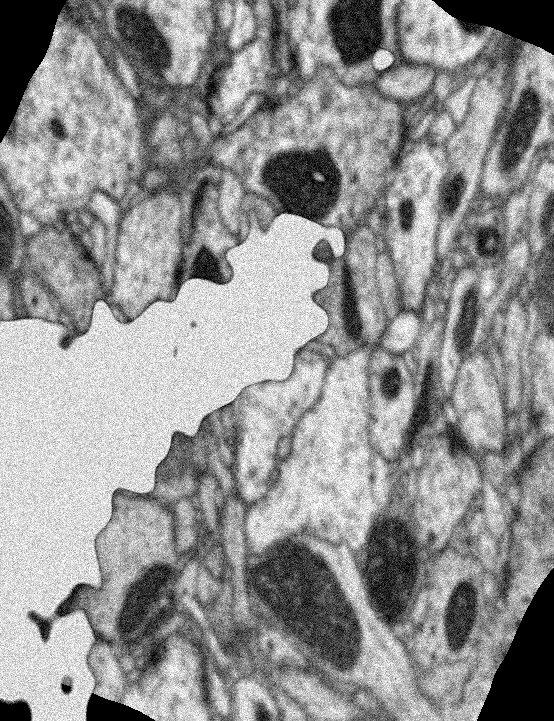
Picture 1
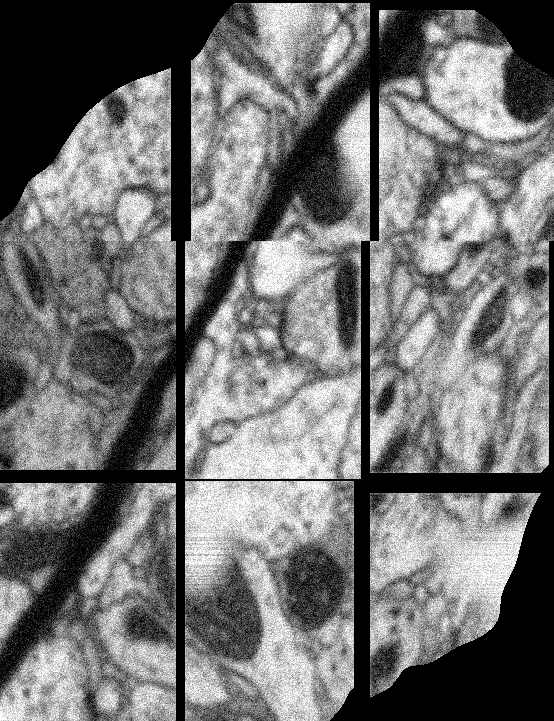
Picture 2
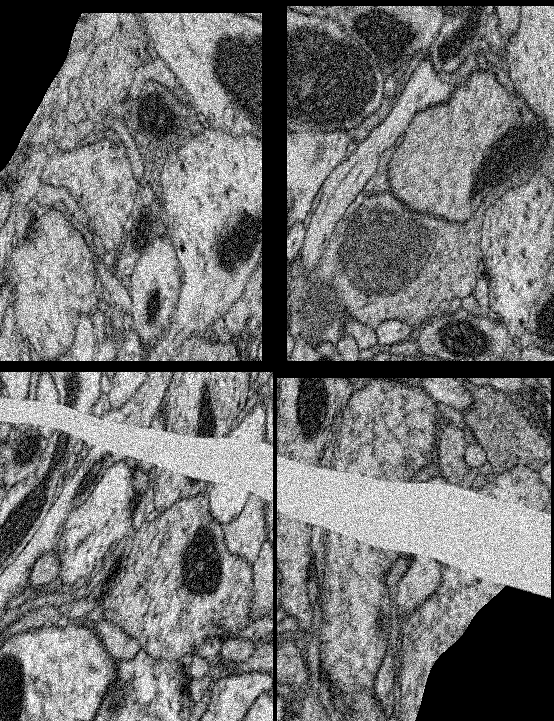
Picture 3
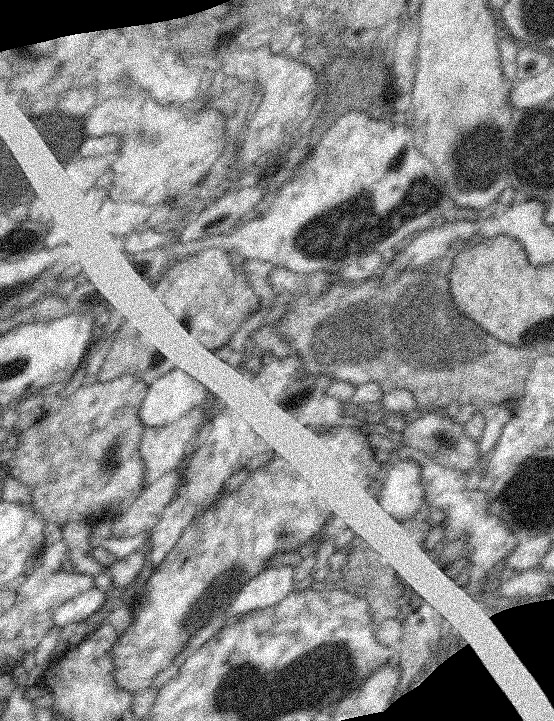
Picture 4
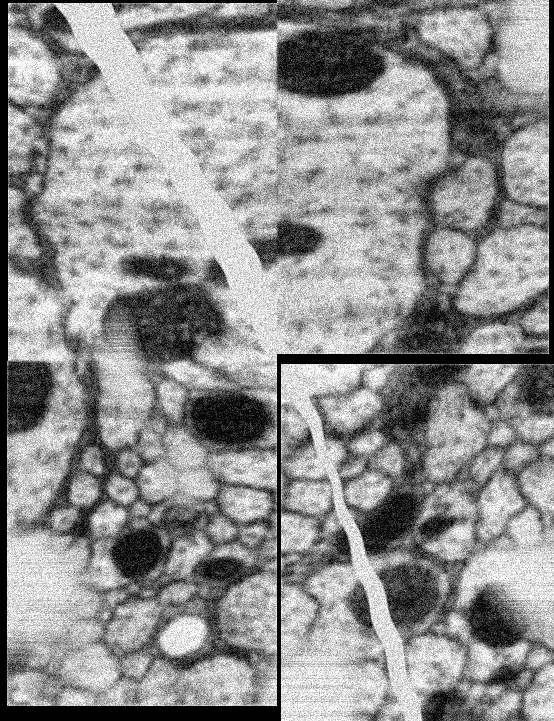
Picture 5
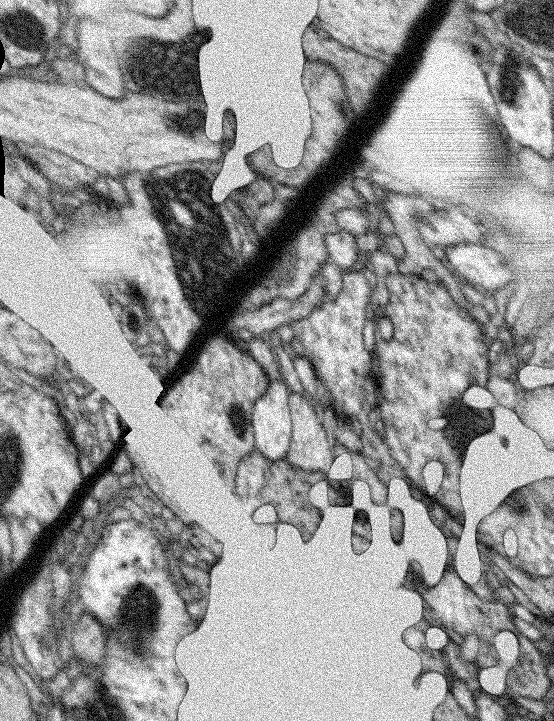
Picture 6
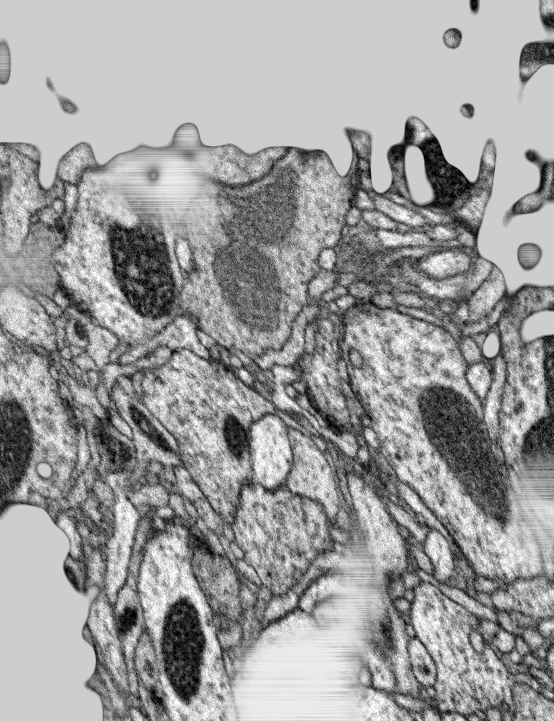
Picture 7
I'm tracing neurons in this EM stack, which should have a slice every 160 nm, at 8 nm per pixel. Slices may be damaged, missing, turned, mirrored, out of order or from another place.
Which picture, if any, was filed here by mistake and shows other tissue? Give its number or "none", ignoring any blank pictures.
5

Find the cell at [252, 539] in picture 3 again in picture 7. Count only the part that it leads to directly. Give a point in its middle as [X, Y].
[313, 477]

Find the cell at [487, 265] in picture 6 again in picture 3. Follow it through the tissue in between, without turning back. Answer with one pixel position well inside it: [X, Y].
[446, 389]

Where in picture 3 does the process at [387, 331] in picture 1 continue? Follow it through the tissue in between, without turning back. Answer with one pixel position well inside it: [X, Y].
[131, 380]

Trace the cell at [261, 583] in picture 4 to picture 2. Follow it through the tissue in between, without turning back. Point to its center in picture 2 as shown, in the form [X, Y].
[134, 207]

